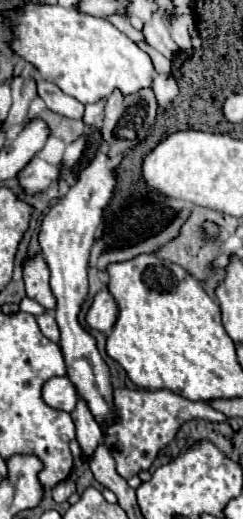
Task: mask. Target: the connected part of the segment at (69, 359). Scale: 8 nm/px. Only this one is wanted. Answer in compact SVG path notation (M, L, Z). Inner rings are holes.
M102 151L90 161L86 169L78 175L76 183L64 195L62 201L54 203L42 219L38 243L42 255L50 269L50 287L56 297L56 323L60 327L60 347L68 367L70 381L78 387L78 393L86 399L92 415L102 423L102 419L112 415L112 383L108 365L96 349L96 339L80 325L78 313L88 295L88 255L94 243L94 229L100 223L102 209L110 203L114 191L114 169L110 167L110 157Z

